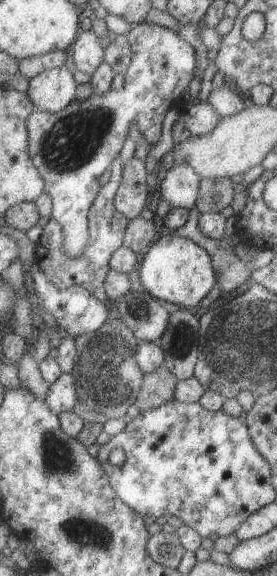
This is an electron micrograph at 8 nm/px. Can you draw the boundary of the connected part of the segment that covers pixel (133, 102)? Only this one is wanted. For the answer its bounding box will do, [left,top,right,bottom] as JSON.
[28,22,196,258]

